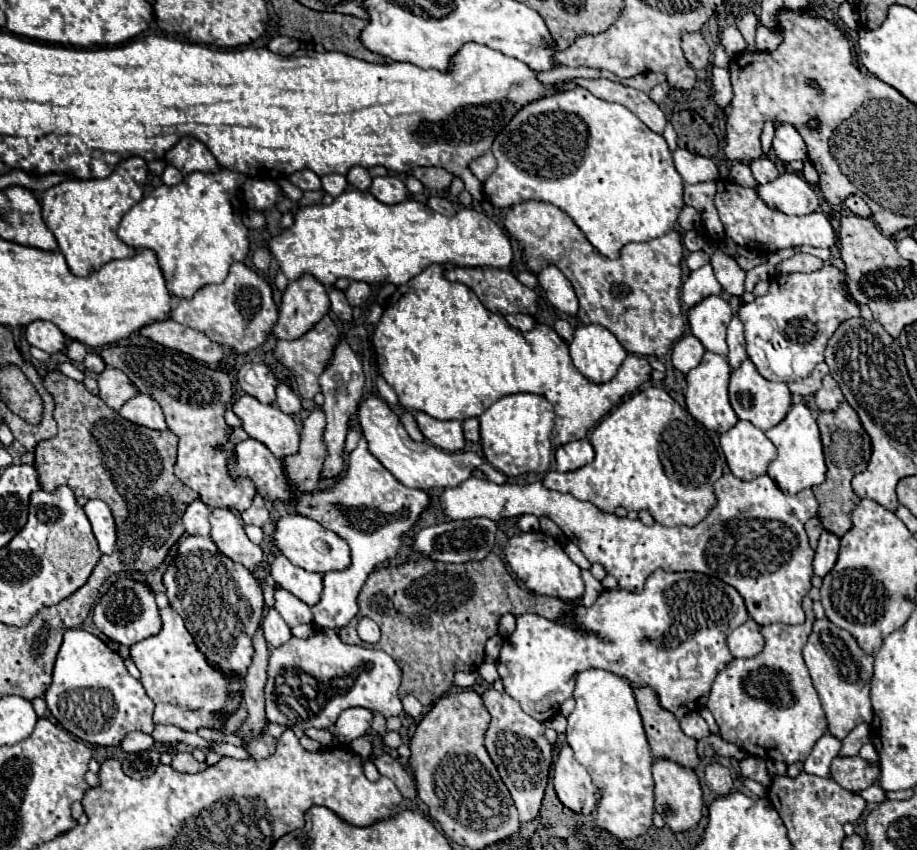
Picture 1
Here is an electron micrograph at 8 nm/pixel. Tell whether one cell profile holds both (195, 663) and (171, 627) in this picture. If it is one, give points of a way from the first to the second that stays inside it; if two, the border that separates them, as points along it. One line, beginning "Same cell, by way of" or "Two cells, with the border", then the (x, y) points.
Same cell, by way of (182, 646)

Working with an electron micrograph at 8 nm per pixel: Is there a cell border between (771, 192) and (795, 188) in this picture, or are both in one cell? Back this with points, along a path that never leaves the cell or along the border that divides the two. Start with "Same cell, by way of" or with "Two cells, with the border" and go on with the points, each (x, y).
Same cell, by way of (783, 196)

